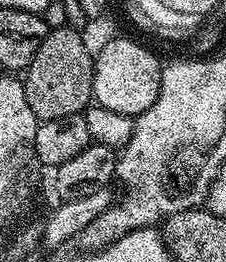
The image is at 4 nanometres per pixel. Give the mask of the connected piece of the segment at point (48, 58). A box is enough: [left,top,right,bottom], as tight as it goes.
[23,27,94,122]

